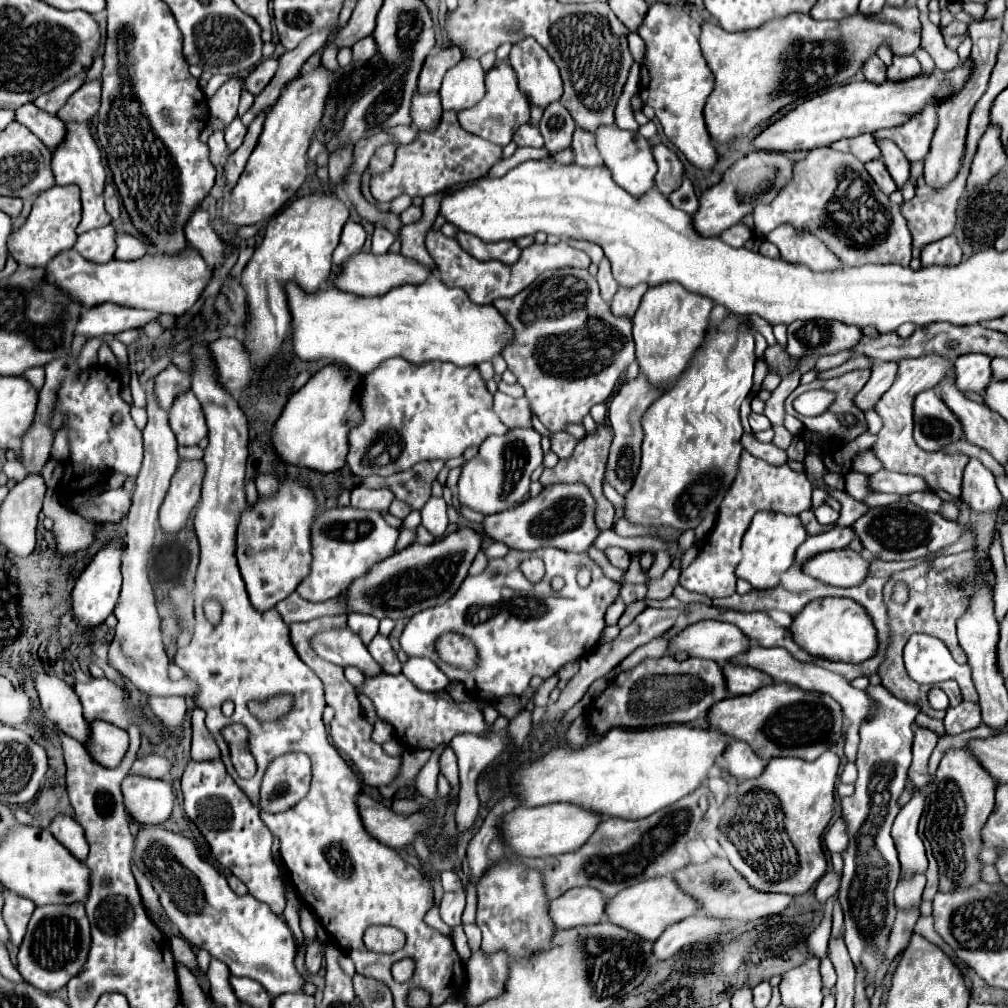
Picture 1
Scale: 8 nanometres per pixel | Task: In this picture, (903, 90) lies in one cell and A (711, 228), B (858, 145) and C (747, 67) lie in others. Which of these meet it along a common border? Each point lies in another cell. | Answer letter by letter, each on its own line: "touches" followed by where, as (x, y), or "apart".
A: touches (775, 151)
B: touches (850, 137)
C: touches (836, 86)

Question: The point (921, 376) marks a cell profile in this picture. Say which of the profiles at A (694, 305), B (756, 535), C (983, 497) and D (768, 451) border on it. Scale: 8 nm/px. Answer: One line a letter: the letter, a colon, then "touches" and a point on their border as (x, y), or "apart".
A: apart
B: apart
C: touches (962, 477)
D: apart

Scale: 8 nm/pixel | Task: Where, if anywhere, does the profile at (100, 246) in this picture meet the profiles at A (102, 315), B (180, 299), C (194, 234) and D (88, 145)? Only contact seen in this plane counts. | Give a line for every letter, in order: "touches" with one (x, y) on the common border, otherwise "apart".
A: apart
B: touches (88, 259)
C: apart
D: touches (94, 227)

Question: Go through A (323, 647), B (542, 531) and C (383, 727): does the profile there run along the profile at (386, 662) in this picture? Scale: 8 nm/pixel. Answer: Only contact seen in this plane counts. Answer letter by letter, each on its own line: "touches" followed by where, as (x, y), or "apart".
A: touches (375, 659)
B: apart
C: apart

